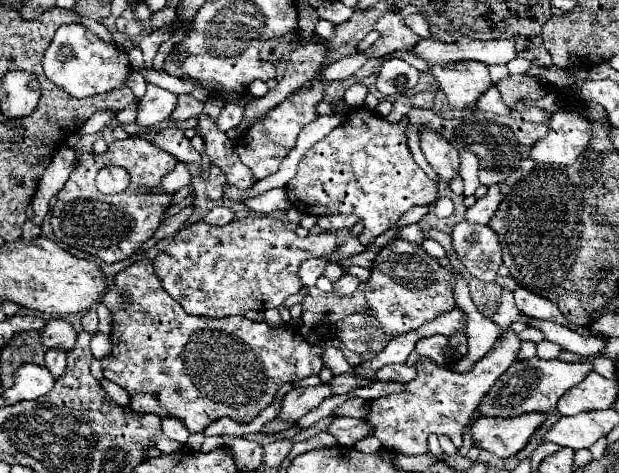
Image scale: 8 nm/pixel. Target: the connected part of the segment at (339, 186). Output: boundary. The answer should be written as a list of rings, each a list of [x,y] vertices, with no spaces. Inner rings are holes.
[[[351,109],[339,127],[335,127],[327,137],[323,137],[303,155],[297,175],[285,187],[287,199],[297,211],[305,215],[357,215],[365,221],[365,231],[357,239],[361,245],[371,245],[377,235],[395,225],[397,219],[411,207],[435,203],[435,187],[431,185],[433,181],[425,177],[423,169],[411,157],[407,145],[407,127],[409,117],[403,117],[397,123],[389,123],[385,117],[373,113],[371,109]]]

